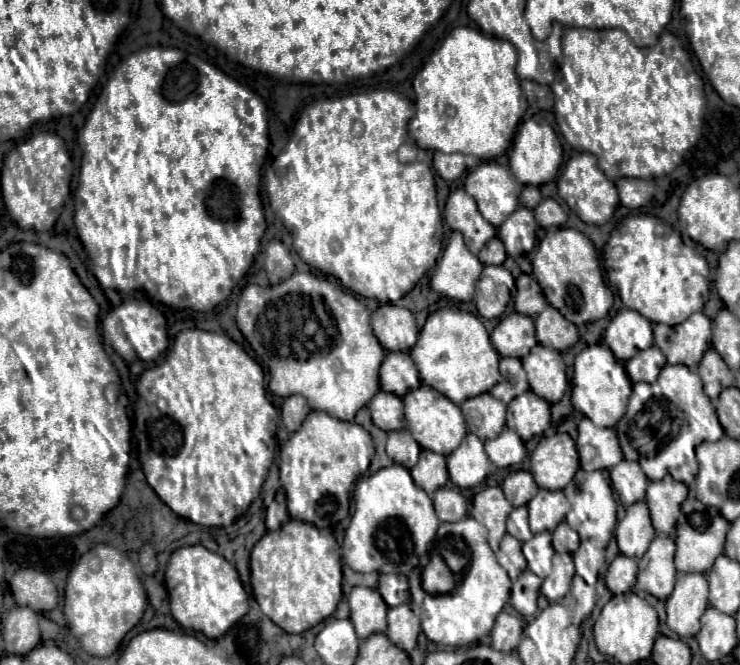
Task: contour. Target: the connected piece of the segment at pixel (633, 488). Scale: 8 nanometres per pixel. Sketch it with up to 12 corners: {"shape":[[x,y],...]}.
{"shape":[[637,461],[609,473],[625,507],[645,499],[649,479]]}

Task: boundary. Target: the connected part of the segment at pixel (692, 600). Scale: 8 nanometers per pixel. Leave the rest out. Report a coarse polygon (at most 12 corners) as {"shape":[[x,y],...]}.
{"shape":[[683,573],[667,599],[667,627],[679,637],[701,629],[709,585]]}

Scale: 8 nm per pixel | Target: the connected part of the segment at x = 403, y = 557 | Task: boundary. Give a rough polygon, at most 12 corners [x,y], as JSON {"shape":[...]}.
{"shape":[[393,463],[355,485],[341,547],[359,573],[409,575],[439,527]]}

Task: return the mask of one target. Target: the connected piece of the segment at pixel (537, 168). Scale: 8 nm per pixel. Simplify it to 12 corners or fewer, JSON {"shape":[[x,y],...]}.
{"shape":[[539,117],[521,123],[509,153],[523,185],[555,179],[563,149]]}

